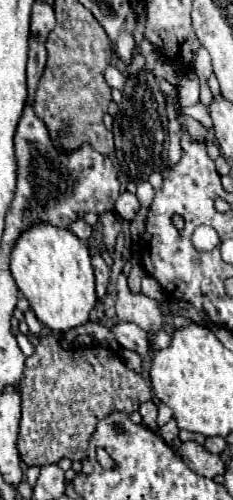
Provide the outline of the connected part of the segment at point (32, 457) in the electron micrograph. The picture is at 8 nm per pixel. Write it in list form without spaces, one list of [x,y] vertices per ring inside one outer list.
[[[41,334],[35,352],[25,362],[25,376],[21,382],[21,424],[19,424],[19,454],[27,466],[47,466],[59,462],[61,458],[69,460],[85,460],[87,446],[91,440],[91,432],[95,432],[95,424],[109,416],[111,412],[119,410],[131,414],[139,410],[139,406],[147,400],[153,400],[153,392],[149,384],[143,380],[141,374],[127,368],[123,360],[107,348],[91,346],[85,348],[71,348],[63,350],[57,344],[55,334]]]

